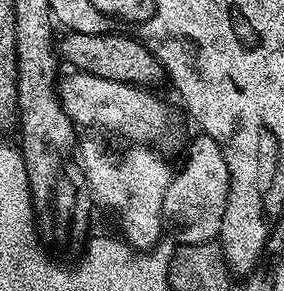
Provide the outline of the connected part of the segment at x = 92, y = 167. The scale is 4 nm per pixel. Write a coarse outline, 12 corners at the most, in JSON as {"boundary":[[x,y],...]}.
{"boundary":[[81,139],[78,163],[124,243],[155,248],[174,172],[148,146],[111,156]]}

